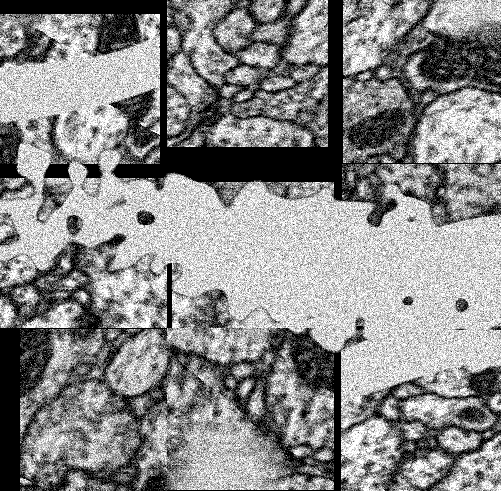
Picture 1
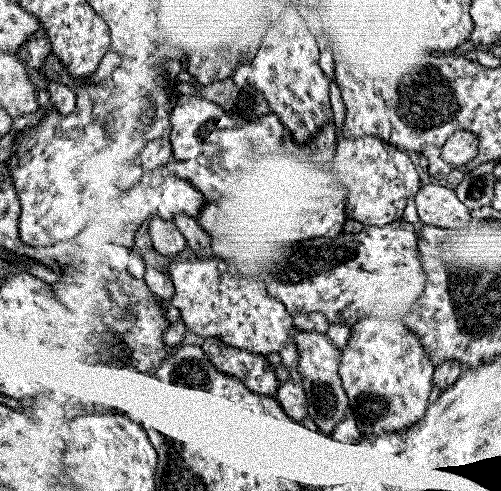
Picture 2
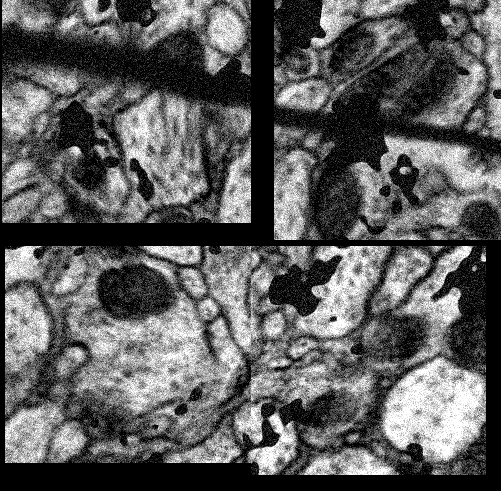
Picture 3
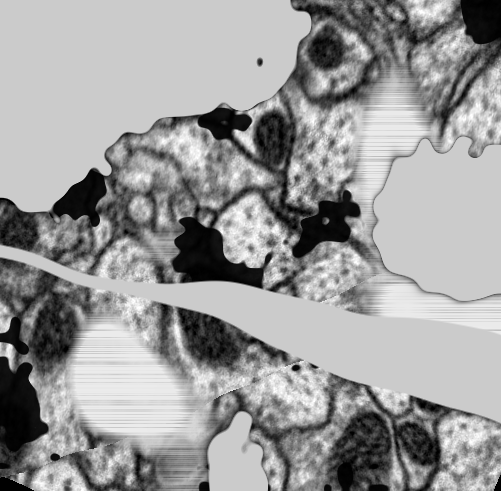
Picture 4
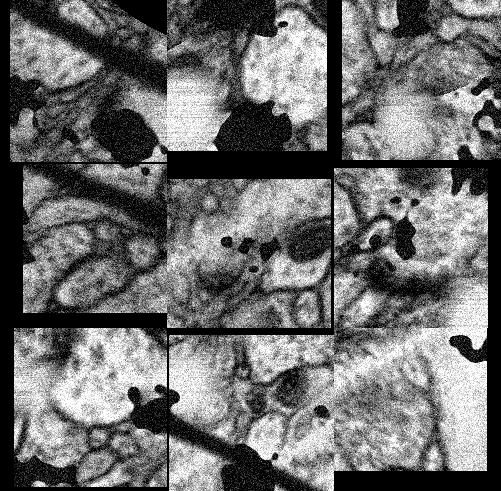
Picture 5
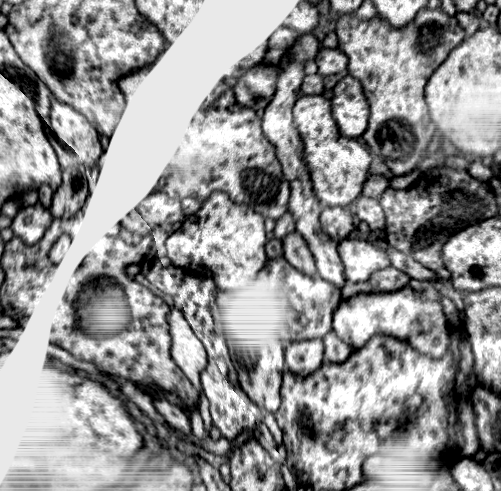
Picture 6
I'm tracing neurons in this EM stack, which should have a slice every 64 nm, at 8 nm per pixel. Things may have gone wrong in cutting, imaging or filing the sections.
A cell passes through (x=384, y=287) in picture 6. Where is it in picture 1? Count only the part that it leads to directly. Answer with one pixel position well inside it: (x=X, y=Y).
(x=245, y=76)

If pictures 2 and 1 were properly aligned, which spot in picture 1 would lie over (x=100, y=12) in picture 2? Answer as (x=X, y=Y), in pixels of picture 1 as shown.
(x=1, y=237)

